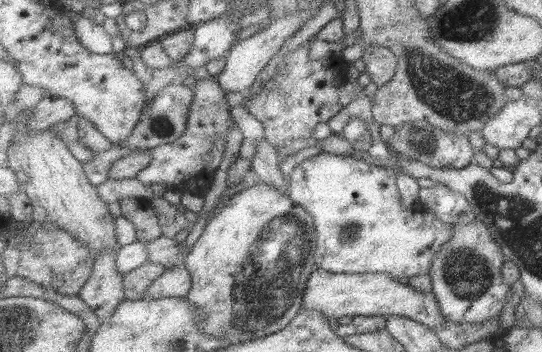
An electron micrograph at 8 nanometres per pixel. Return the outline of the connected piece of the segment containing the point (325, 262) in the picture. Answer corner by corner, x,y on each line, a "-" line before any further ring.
322,152
315,155
300,165
294,168
290,179
290,197
294,202
298,202
302,207
305,207
314,218
316,229
318,232
317,242
318,247
315,252
315,260
318,267
325,269
332,273
389,273
394,279
402,279
402,277
416,277
417,275
424,275
431,273
433,268
433,260
437,257
437,253
441,251
446,244
453,239
455,234
455,224
444,223
438,218
438,215
432,210
420,210
418,206
408,207
400,195
398,189
398,174
394,167
377,166
376,164
369,164
364,160
359,160
354,155
341,156
328,152

